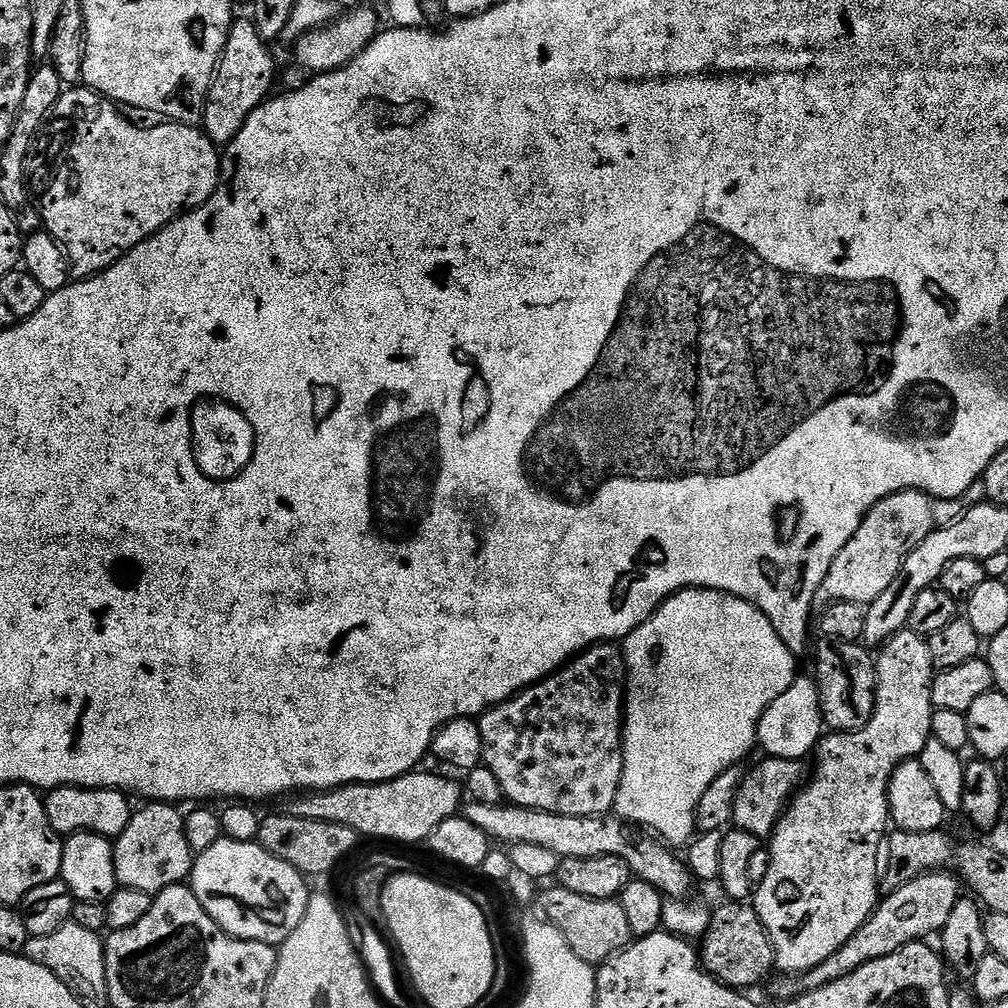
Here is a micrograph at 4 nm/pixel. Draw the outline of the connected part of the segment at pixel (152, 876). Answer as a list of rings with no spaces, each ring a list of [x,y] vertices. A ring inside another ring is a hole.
[[[148,802],[145,808],[133,811],[126,830],[115,837],[114,872],[119,887],[130,890],[161,892],[191,877],[194,853],[186,836],[185,813],[167,802]]]

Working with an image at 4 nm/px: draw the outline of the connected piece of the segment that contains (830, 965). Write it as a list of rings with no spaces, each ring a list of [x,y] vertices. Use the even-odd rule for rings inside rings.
[[[947,871],[927,872],[916,880],[906,882],[906,886],[889,891],[876,906],[876,911],[866,923],[826,962],[822,962],[809,972],[796,978],[780,978],[776,984],[776,992],[783,998],[795,998],[801,995],[802,989],[813,992],[830,982],[838,982],[838,978],[846,978],[846,974],[854,974],[858,966],[866,966],[866,962],[874,962],[878,958],[886,958],[908,944],[927,941],[943,932],[946,918],[950,918],[954,906],[962,899],[962,884],[955,875]],[[932,936],[932,937],[928,937]],[[800,980],[800,984],[798,981]]]

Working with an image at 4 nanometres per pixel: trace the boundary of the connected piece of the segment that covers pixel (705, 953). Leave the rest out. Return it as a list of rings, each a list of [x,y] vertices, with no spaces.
[[[724,902],[712,913],[709,928],[698,944],[700,963],[712,977],[728,988],[748,990],[760,984],[776,968],[776,955],[755,907],[748,902]]]

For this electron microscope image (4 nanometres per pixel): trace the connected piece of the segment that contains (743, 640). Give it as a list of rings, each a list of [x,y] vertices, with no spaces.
[[[686,588],[677,592],[675,596],[664,601],[657,608],[656,613],[648,619],[638,630],[634,630],[622,641],[624,653],[624,670],[626,673],[626,687],[622,692],[622,735],[624,738],[624,765],[622,766],[622,782],[618,786],[616,795],[615,815],[629,824],[637,825],[649,833],[655,834],[663,843],[669,846],[687,845],[696,832],[696,811],[702,802],[702,794],[706,794],[710,782],[718,778],[727,768],[737,767],[740,759],[753,747],[757,747],[756,731],[760,725],[762,714],[783,692],[795,682],[798,669],[797,657],[778,638],[778,630],[766,618],[761,608],[737,596],[729,596],[727,592],[716,592],[712,588]]]

